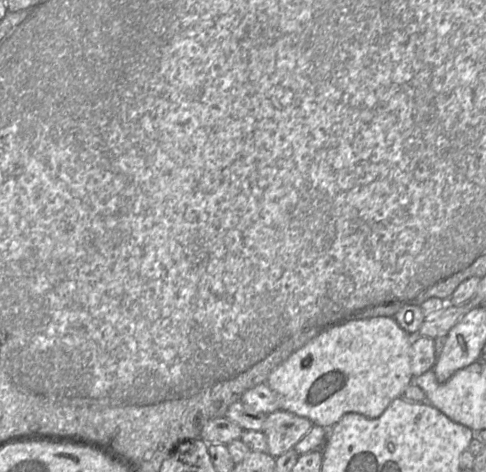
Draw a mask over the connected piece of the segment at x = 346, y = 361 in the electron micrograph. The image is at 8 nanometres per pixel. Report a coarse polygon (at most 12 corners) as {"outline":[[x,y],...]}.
{"outline":[[393,317],[322,329],[269,374],[280,410],[331,429],[412,383]]}

